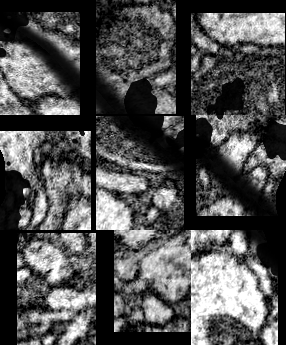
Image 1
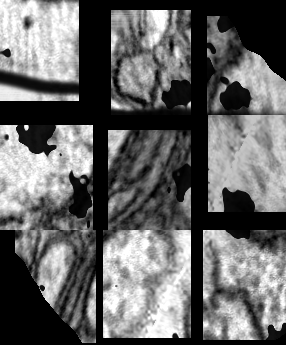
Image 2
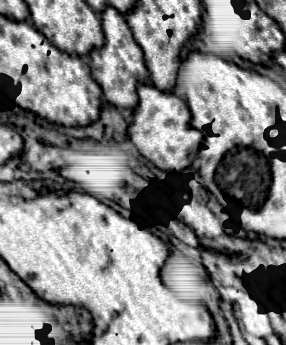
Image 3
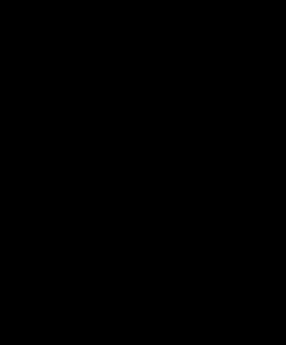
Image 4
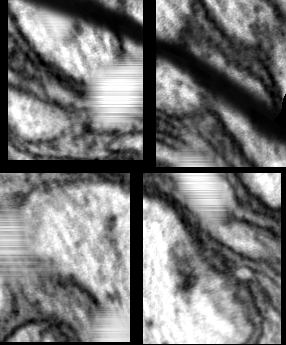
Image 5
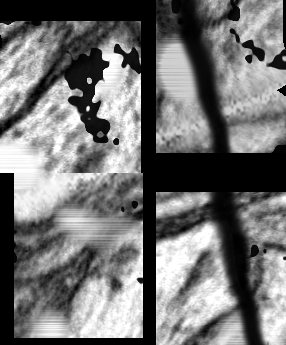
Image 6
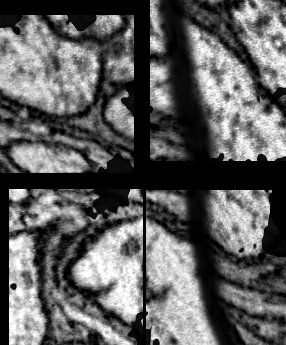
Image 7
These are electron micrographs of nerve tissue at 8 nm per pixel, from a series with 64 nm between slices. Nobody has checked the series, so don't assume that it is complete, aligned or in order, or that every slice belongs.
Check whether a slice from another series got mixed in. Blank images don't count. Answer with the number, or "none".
1

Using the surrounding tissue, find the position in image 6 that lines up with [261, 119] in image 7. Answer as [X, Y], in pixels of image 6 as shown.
[21, 140]

